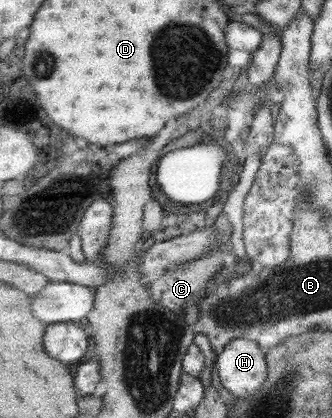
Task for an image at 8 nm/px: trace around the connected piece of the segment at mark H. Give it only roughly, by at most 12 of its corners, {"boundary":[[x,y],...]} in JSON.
{"boundary":[[233,338],[217,355],[221,385],[238,399],[269,373],[267,352]]}

